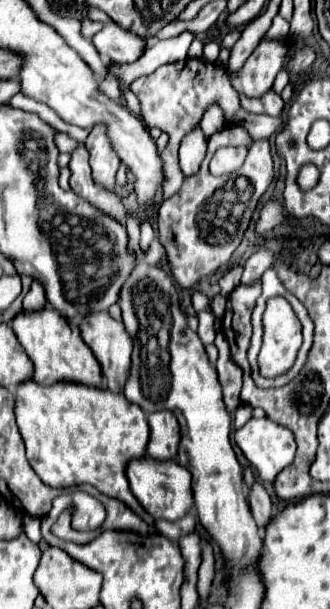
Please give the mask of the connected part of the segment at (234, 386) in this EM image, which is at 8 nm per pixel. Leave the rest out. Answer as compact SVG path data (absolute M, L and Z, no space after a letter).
M223 333L217 335L215 339L215 345L219 349L219 359L215 363L217 367L217 373L219 373L219 383L223 387L223 399L225 399L225 405L229 409L229 413L235 413L235 409L241 405L241 367L237 367L233 361L231 361L231 355L229 355L229 345L227 345L227 339L223 337Z

